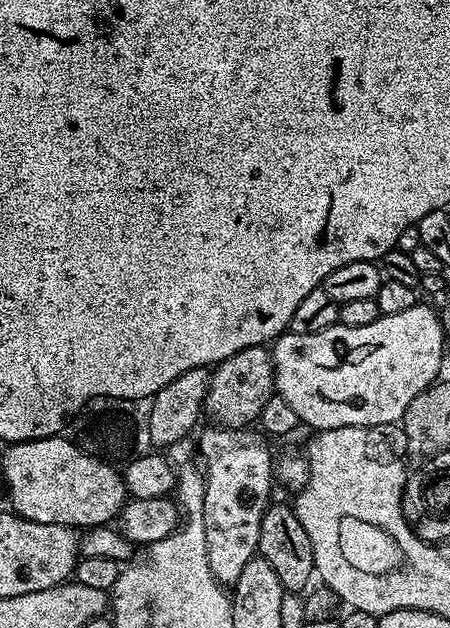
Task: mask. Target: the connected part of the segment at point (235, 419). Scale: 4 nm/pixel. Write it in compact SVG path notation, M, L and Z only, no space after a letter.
M255 345L235 352L211 370L202 409L221 428L245 428L259 418L262 407L274 394L271 352L265 346Z

